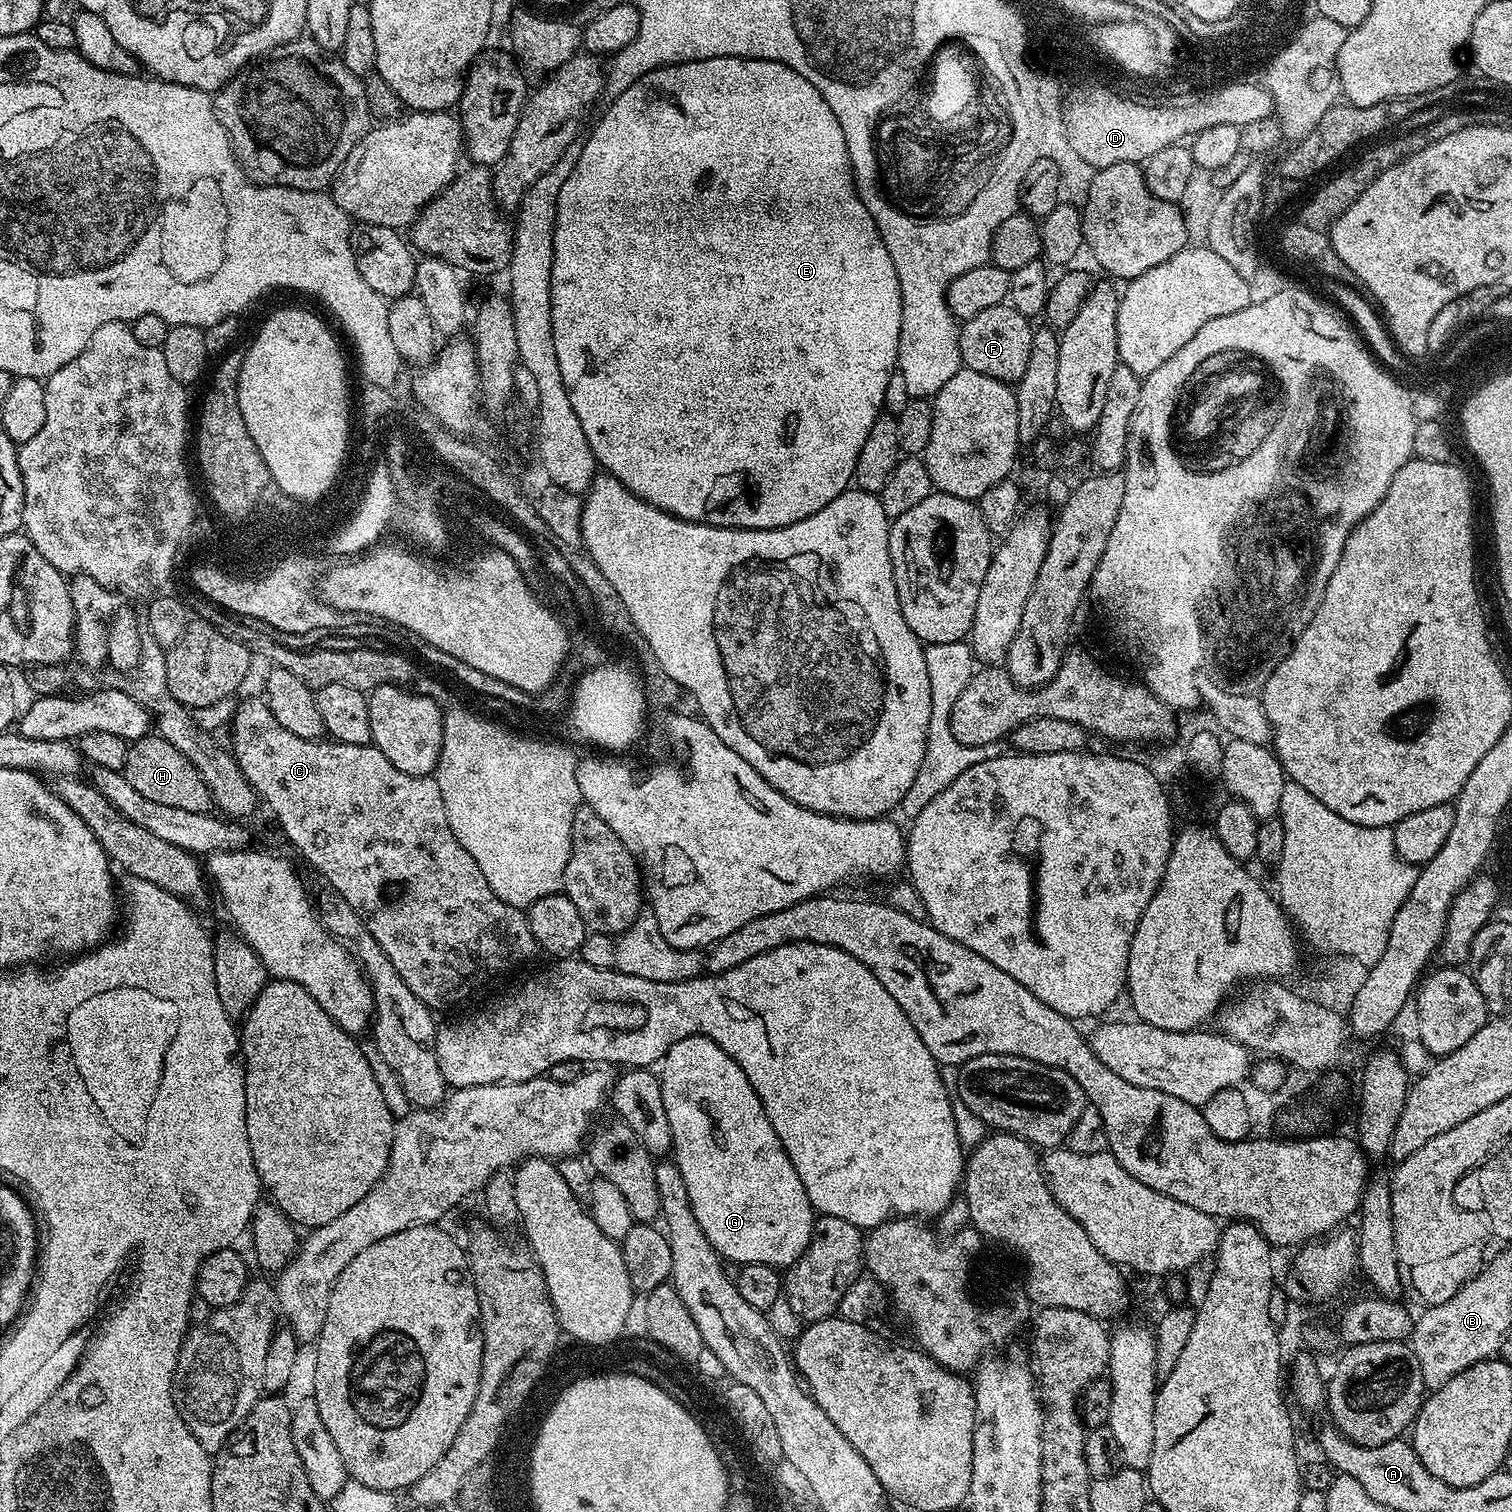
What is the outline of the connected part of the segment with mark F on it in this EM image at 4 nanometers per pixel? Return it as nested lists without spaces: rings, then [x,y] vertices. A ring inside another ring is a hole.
[[[1011,303],[990,306],[982,314],[960,324],[960,362],[978,374],[998,378],[1003,384],[1015,385],[1026,374],[1026,362],[1030,362],[1034,324],[1029,317],[1018,314]]]

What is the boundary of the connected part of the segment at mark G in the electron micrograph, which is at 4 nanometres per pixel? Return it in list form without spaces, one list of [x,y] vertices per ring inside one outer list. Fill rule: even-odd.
[[[691,1036],[682,1038],[682,1042],[674,1042],[668,1053],[664,1055],[662,1067],[659,1069],[660,1085],[662,1086],[662,1102],[666,1102],[666,1118],[670,1118],[670,1134],[672,1135],[672,1152],[678,1170],[682,1170],[682,1178],[686,1182],[686,1194],[690,1206],[694,1210],[694,1218],[698,1218],[698,1226],[702,1226],[702,1234],[711,1242],[712,1247],[725,1261],[738,1264],[765,1264],[777,1270],[787,1269],[796,1263],[796,1259],[808,1249],[812,1240],[812,1225],[814,1223],[814,1209],[810,1198],[806,1194],[806,1186],[802,1186],[802,1178],[798,1178],[798,1170],[794,1170],[794,1162],[786,1154],[778,1134],[774,1134],[774,1126],[770,1126],[770,1118],[766,1118],[766,1110],[746,1074],[742,1074],[742,1066],[722,1050],[710,1038],[705,1036]]]

